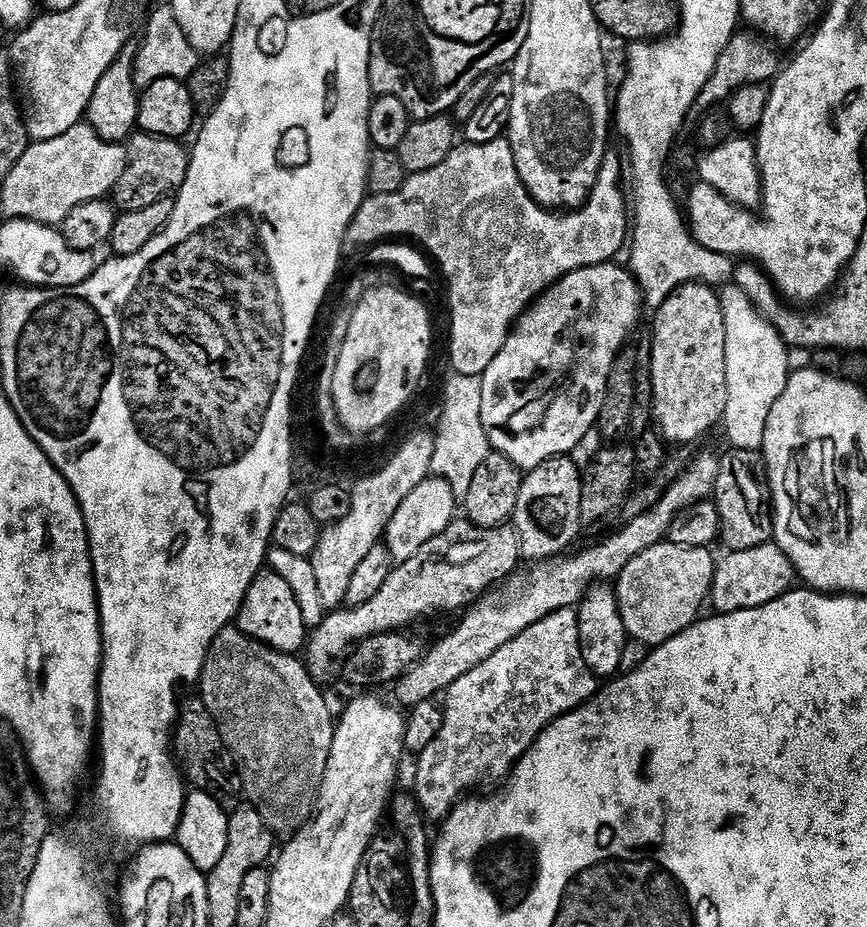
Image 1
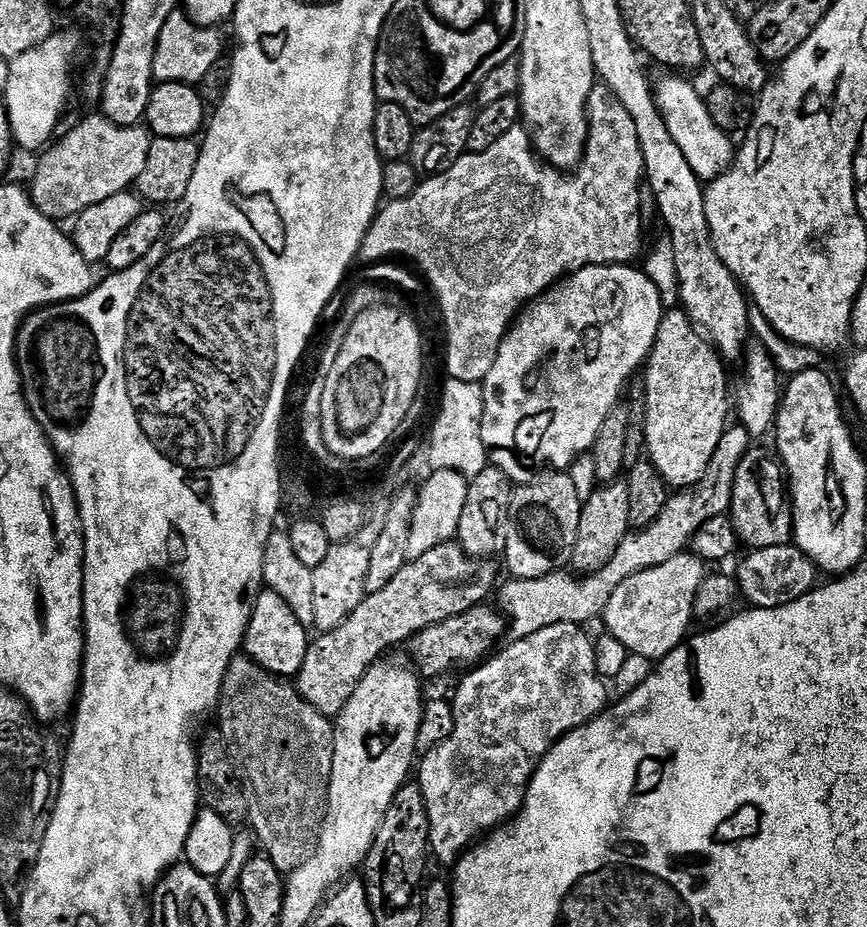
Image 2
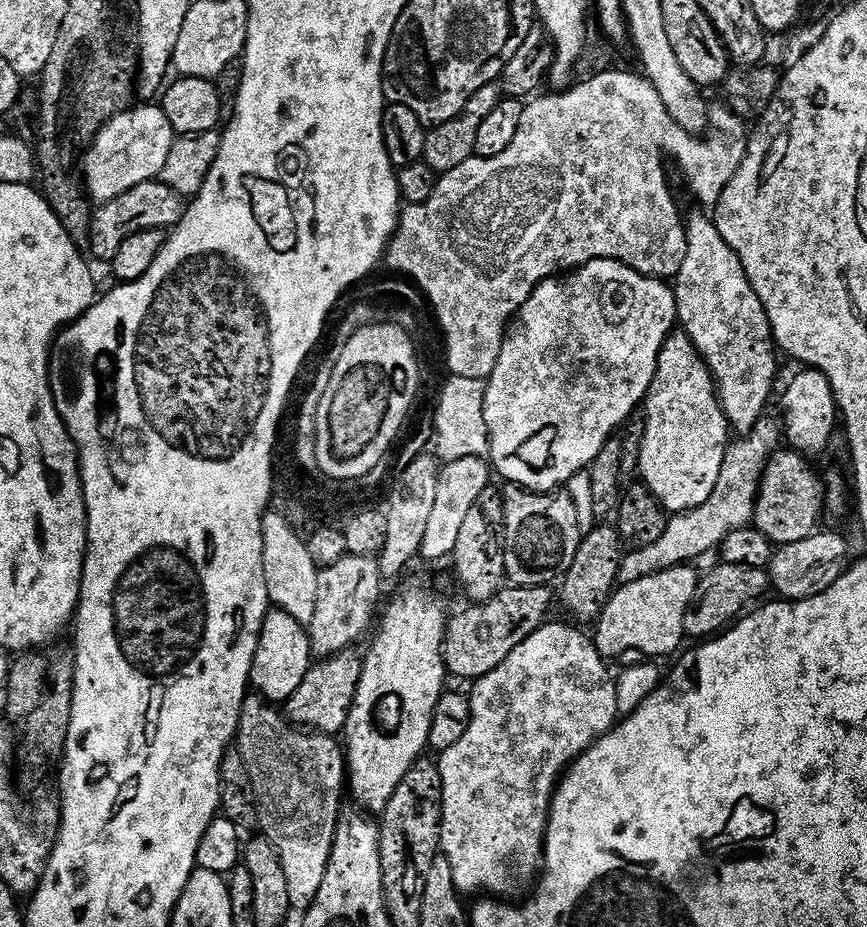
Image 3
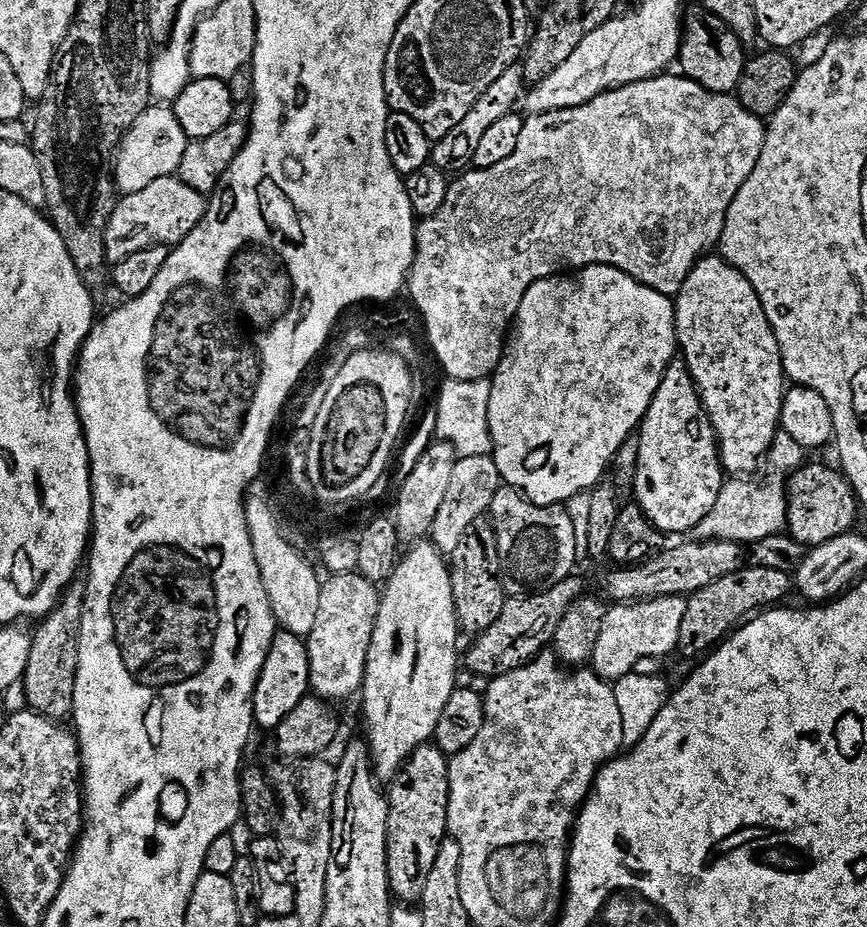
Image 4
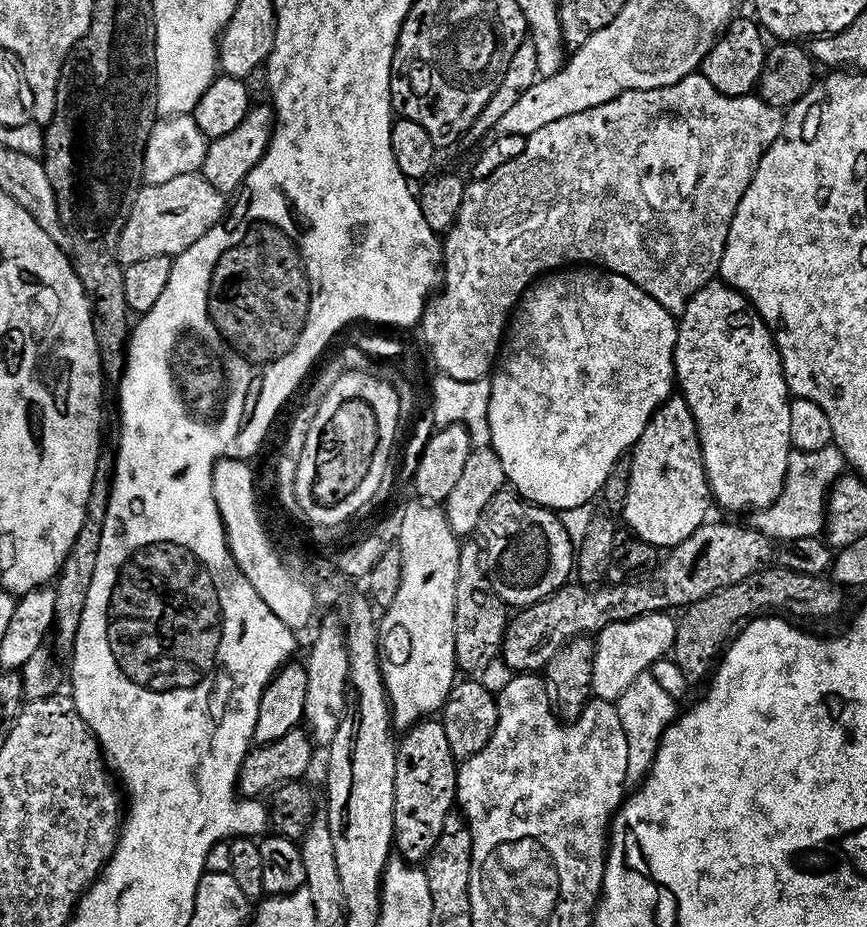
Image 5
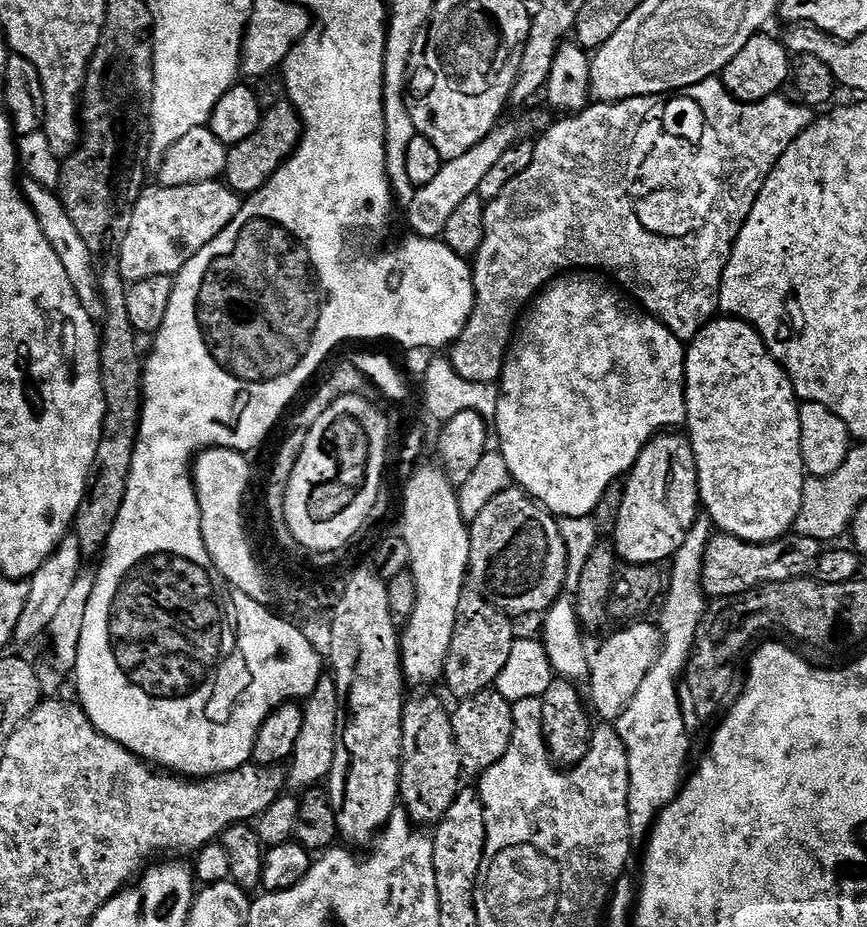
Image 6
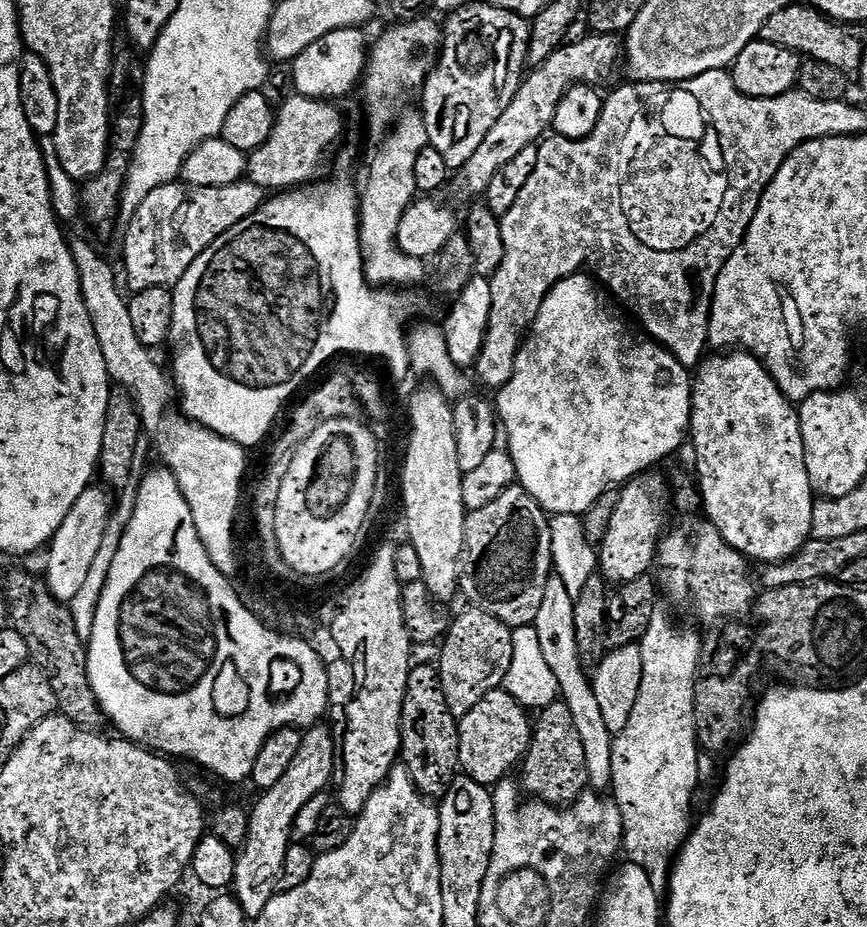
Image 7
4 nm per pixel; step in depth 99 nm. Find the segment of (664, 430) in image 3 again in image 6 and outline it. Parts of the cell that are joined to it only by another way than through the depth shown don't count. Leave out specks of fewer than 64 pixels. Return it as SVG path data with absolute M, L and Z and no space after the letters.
M665 430L652 437L647 446L640 452L632 471L627 473L628 485L623 485L623 496L620 508L617 510L616 527L614 529L614 547L617 557L624 564L655 564L663 565L671 561L675 552L679 549L687 531L695 522L701 511L700 487L698 486L698 474L694 462L694 450L687 435L676 430Z

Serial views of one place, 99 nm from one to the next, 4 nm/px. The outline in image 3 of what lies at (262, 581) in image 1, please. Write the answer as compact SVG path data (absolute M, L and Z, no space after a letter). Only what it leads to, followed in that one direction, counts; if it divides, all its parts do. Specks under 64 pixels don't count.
M273 607L262 622L260 641L252 663L251 687L273 705L283 705L294 694L294 690L302 686L313 663L312 644L308 641L307 627L294 622L294 618L290 618L290 614L286 614L282 609Z

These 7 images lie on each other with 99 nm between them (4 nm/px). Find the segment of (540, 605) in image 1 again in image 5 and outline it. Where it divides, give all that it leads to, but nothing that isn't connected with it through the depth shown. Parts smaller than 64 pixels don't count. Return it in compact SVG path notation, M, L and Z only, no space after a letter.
M823 448L818 452L798 452L793 451L788 467L788 477L784 483L782 494L778 502L774 502L770 507L763 508L761 512L755 513L751 517L751 527L756 528L762 534L766 534L773 542L787 542L790 540L801 540L802 538L814 538L820 536L826 528L826 505L832 487L841 480L846 472L846 461L839 448Z

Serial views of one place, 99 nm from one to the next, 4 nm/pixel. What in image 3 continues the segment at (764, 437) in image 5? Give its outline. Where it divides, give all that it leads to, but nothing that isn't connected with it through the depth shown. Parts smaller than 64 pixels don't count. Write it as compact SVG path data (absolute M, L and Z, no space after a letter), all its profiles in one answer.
M704 212L687 213L686 258L682 258L682 270L674 277L676 293L676 315L682 331L694 342L698 354L712 371L716 382L716 395L729 425L740 434L751 434L756 423L765 419L768 399L772 396L772 387L776 384L776 356L778 349L772 339L772 327L766 318L766 310L738 262L738 254L726 246L726 238L718 234L718 226L711 215Z

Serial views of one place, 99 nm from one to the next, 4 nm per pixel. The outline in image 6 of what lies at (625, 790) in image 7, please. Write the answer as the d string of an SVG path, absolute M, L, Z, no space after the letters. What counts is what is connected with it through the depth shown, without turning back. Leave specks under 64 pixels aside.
M706 514L697 515L686 538L683 539L679 549L673 555L670 562L670 580L661 599L662 606L660 614L656 618L657 628L661 636L661 652L656 661L650 666L646 678L642 678L642 686L638 686L638 694L625 706L621 716L614 721L616 732L622 738L626 746L626 758L630 770L630 788L628 794L628 809L630 810L630 826L633 837L644 838L651 833L652 825L655 824L657 816L671 800L680 793L681 787L686 779L684 763L688 760L688 728L684 725L684 712L680 709L680 692L676 689L676 683L681 683L686 672L686 665L691 656L693 642L696 640L697 628L708 602L703 593L703 566L705 546L709 538L714 534L712 519Z

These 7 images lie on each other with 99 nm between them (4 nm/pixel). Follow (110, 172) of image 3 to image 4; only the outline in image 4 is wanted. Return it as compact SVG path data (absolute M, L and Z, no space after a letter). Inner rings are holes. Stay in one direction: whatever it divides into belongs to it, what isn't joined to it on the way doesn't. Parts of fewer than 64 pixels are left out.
M150 106L134 122L114 157L114 179L117 189L127 194L158 182L158 178L177 175L180 171L182 154L186 154L190 141L187 134L178 124L175 111L168 106ZM160 107L160 108L156 108Z

